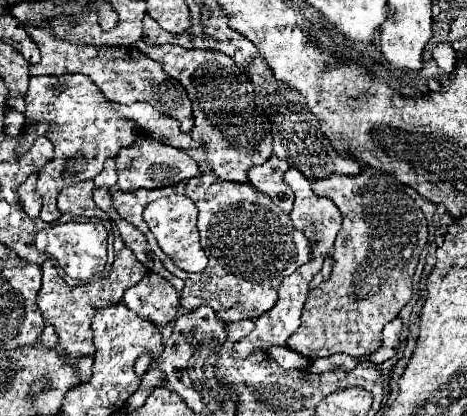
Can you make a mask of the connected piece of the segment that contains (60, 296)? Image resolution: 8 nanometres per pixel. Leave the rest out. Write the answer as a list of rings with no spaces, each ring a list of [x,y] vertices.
[[[116,244],[116,258],[112,262],[112,268],[106,276],[90,280],[90,282],[82,282],[80,286],[68,286],[64,282],[64,278],[58,274],[56,266],[52,260],[46,260],[42,264],[42,288],[38,292],[38,308],[46,320],[46,324],[52,324],[58,332],[60,338],[60,346],[68,352],[68,356],[86,356],[86,354],[94,354],[95,347],[93,343],[93,331],[90,328],[90,320],[94,314],[102,308],[106,308],[108,304],[116,304],[122,300],[122,294],[132,286],[138,284],[144,274],[148,272],[132,254],[132,250],[128,250],[124,244]]]

